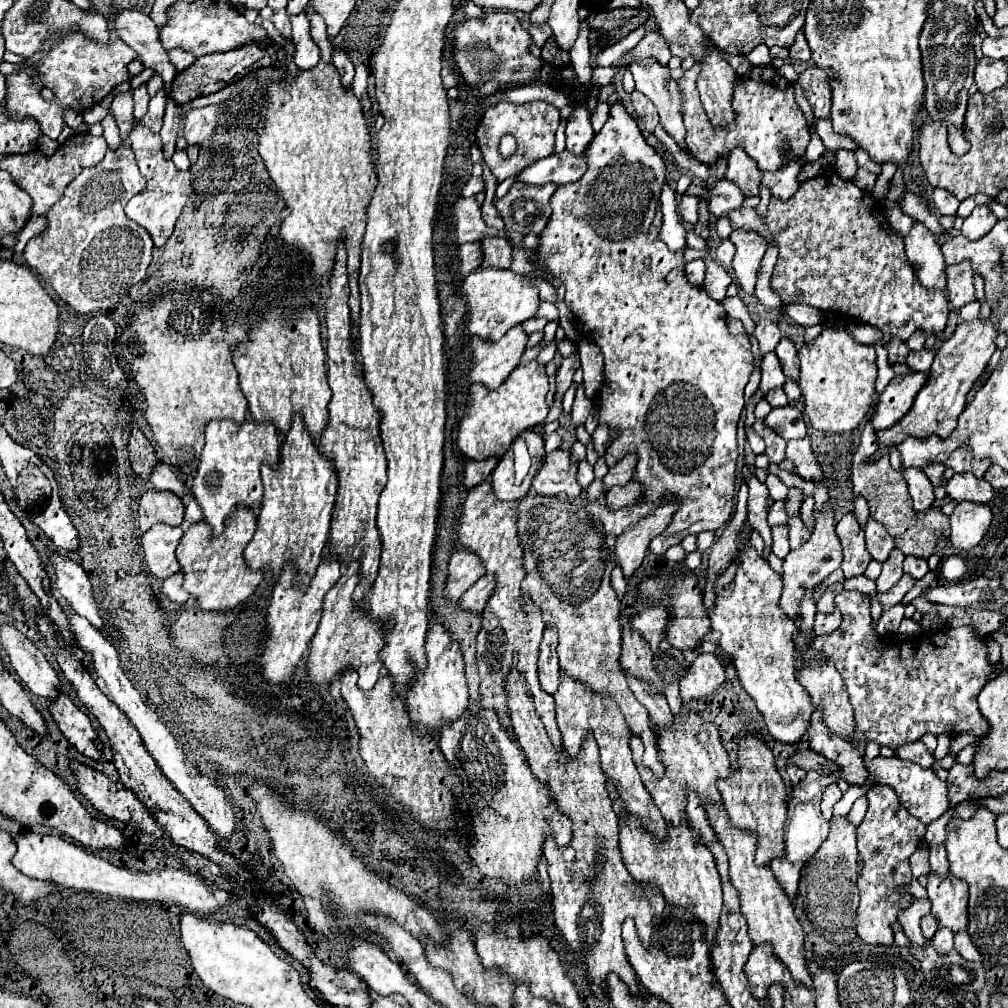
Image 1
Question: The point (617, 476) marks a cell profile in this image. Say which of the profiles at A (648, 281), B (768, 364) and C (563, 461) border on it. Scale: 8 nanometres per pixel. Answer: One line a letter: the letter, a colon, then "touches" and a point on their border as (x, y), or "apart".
A: touches (634, 462)
B: apart
C: apart

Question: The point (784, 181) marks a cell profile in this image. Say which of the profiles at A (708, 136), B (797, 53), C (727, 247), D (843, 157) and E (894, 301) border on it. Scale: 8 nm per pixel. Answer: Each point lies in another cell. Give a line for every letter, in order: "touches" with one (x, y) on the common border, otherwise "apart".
A: touches (783, 166)
B: apart
C: apart
D: apart
E: touches (788, 197)

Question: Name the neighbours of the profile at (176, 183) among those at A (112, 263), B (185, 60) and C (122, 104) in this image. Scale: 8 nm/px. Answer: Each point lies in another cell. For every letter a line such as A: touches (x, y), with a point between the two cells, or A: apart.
A: touches (136, 193)
B: apart
C: touches (131, 131)

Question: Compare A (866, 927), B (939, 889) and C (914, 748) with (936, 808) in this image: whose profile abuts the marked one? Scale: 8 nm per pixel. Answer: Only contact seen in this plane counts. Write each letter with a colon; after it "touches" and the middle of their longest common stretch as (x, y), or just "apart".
A: touches (901, 802)
B: apart
C: touches (912, 761)

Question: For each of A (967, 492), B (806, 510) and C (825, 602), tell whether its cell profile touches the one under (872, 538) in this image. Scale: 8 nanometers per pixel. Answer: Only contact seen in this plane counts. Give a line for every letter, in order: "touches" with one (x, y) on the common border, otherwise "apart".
A: apart
B: apart
C: apart

